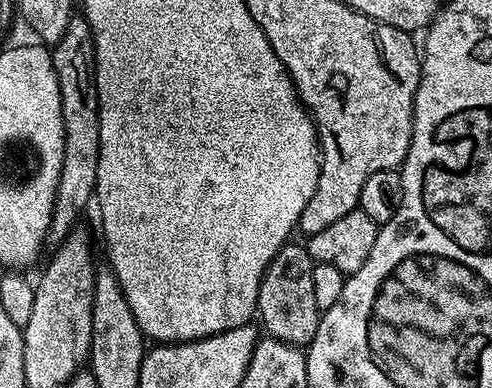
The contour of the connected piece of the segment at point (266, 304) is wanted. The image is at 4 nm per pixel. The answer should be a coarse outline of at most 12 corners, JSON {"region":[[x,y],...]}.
{"region":[[287,242],[260,282],[267,337],[316,338],[314,259]]}

